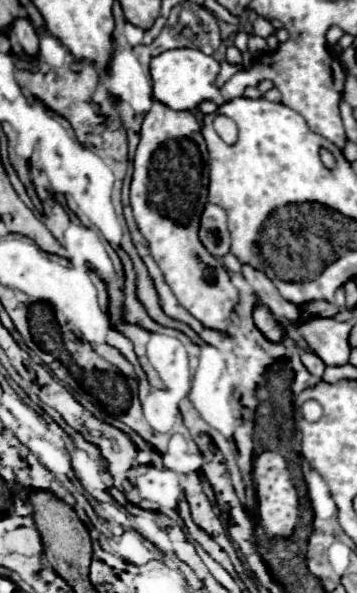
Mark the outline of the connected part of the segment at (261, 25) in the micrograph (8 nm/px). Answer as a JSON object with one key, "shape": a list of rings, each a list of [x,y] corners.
{"shape":[[[261,16],[253,22],[253,34],[255,34],[255,36],[267,38],[267,36],[271,36],[271,34],[275,34],[275,32],[277,32],[277,30],[275,30],[275,26],[273,26],[269,20],[261,18]]]}

